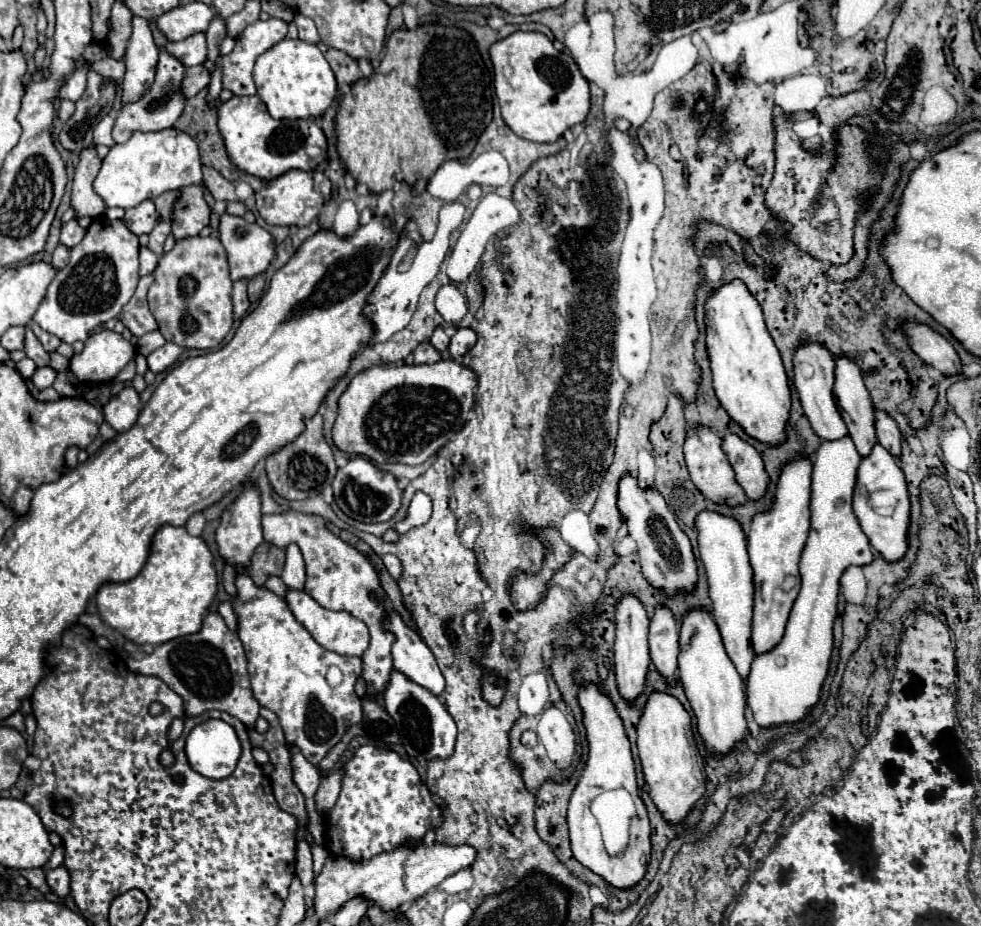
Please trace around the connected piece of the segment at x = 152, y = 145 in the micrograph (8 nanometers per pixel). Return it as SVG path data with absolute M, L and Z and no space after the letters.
M169 127L151 133L135 131L127 143L111 147L93 187L107 207L129 209L145 199L155 199L165 191L201 181L201 159L195 139L175 127Z

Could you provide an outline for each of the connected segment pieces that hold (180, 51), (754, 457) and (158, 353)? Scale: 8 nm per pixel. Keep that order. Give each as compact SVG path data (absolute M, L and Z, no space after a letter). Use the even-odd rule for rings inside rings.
M151 21L151 29L153 29L155 43L163 45L169 53L173 53L185 67L205 63L205 59L207 59L207 39L205 39L205 33L195 33L195 35L183 39L183 41L167 43L165 37L157 31L155 21Z
M733 433L723 437L723 451L727 453L727 459L733 465L735 479L743 487L745 495L751 501L759 501L761 497L765 497L769 475L763 467L761 455Z
M165 343L163 347L155 349L153 353L147 355L147 363L149 363L149 369L153 373L159 373L163 369L167 369L169 365L173 365L177 361L177 357L183 353L183 349L175 343Z

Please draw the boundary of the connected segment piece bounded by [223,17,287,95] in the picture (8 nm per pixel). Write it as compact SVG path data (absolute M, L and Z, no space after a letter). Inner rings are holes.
M267 19L267 21L255 21L251 23L237 39L235 49L223 57L223 89L233 91L235 95L255 95L255 83L253 83L253 65L257 61L257 57L267 51L271 45L279 43L281 39L287 37L287 23L281 19Z

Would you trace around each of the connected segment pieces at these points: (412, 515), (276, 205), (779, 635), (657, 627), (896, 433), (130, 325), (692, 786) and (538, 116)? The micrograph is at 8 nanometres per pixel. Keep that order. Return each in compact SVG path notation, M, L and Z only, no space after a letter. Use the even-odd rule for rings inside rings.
M417 491L415 497L413 497L413 501L411 501L411 505L409 505L409 509L407 509L405 519L401 519L395 525L395 531L397 533L407 533L409 529L413 529L417 525L427 523L429 517L431 517L431 499L425 493Z
M287 171L257 191L257 211L269 225L309 225L331 197L331 183L321 171Z
M801 459L787 463L781 471L775 505L769 513L753 517L749 531L749 561L753 567L755 605L753 605L753 637L755 653L767 653L783 639L785 625L793 601L799 593L799 557L809 533L809 497L811 497L811 461Z
M657 607L649 627L649 651L655 669L663 675L669 687L677 685L677 655L679 655L679 631L669 609Z
M875 411L875 429L877 429L877 439L879 443L893 455L893 457L901 457L901 449L903 449L903 435L897 427L897 423L883 411Z
M153 275L141 277L139 285L137 285L137 291L133 293L129 303L119 313L119 321L137 337L157 329L157 323L155 323L155 319L153 319L153 315L147 307L147 299L145 299L151 281L153 281Z
M653 693L647 699L637 725L637 747L653 803L659 811L663 811L663 815L667 815L667 819L671 819L671 823L681 823L691 813L697 799L705 795L707 777L693 737L691 717L675 697L667 693Z
M515 31L491 45L491 61L503 121L519 137L535 143L553 143L567 129L587 119L591 99L587 79L583 79L573 57L557 51L543 33Z

